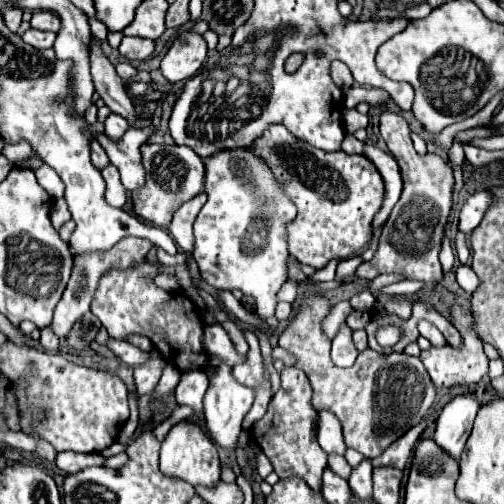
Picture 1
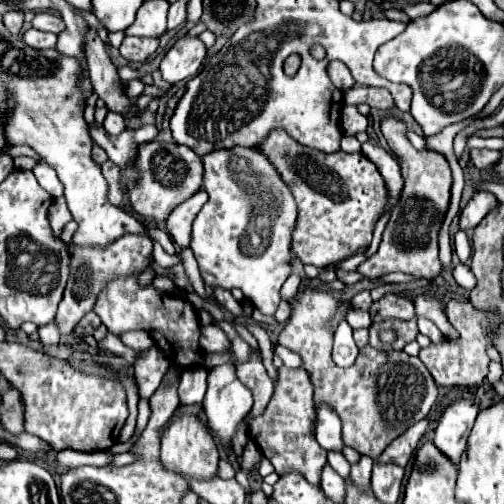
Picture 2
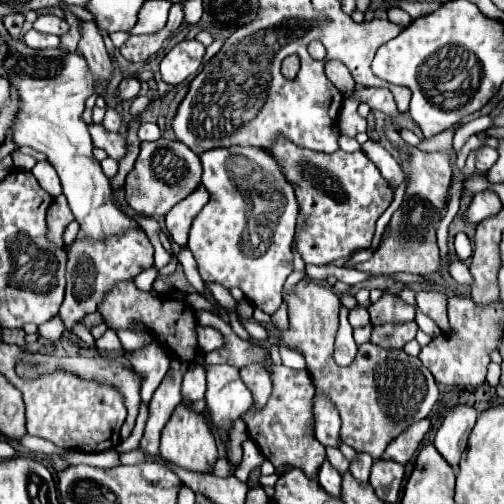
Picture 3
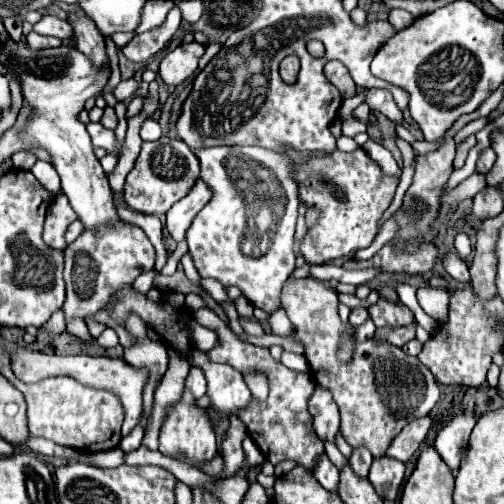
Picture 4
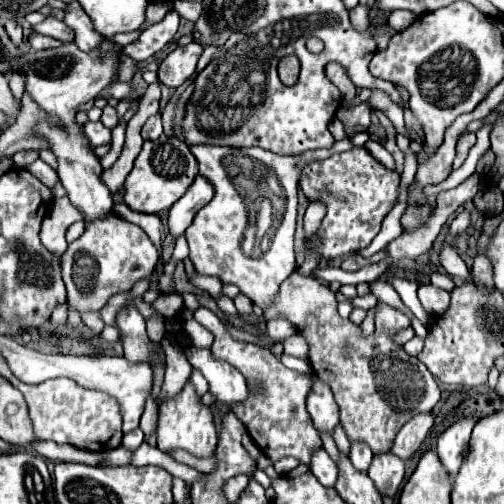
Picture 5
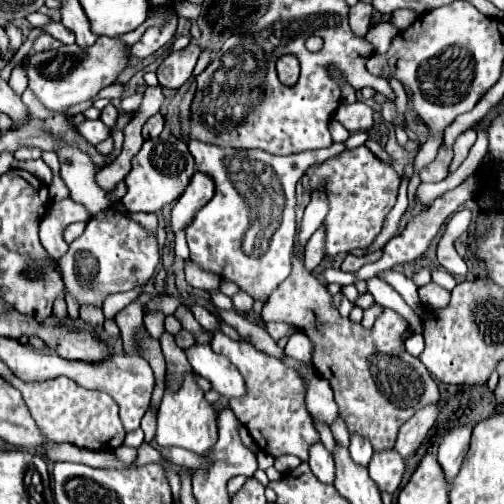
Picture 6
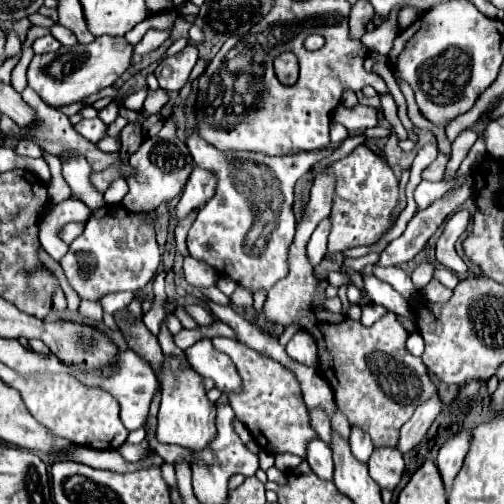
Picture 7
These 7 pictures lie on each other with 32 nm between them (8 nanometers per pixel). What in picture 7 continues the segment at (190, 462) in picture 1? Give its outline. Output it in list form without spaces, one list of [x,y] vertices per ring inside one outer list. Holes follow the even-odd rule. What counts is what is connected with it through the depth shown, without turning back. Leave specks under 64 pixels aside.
[[[164,356],[162,370],[158,372],[162,386],[162,402],[158,412],[158,440],[164,444],[178,444],[190,450],[202,450],[216,436],[216,406],[206,398],[202,376],[190,368],[188,362],[174,356]]]

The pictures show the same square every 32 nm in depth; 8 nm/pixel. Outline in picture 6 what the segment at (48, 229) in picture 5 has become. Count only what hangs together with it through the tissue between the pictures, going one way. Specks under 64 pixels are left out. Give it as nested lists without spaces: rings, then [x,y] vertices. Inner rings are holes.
[[[70,198],[60,200],[60,202],[52,202],[49,210],[41,219],[39,226],[40,242],[55,261],[58,261],[62,254],[68,252],[68,244],[64,242],[62,232],[72,220],[74,222],[86,222],[88,210],[84,210],[82,204],[76,204]]]

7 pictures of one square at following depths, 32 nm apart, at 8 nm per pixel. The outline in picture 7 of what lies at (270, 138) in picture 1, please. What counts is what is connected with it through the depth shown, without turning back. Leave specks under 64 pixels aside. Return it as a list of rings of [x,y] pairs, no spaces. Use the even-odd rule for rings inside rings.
[[[366,146],[354,148],[354,152],[334,162],[326,172],[336,176],[336,196],[332,208],[332,232],[328,238],[328,252],[344,252],[354,246],[370,246],[378,242],[384,232],[394,224],[394,210],[400,200],[398,182],[390,166]]]

